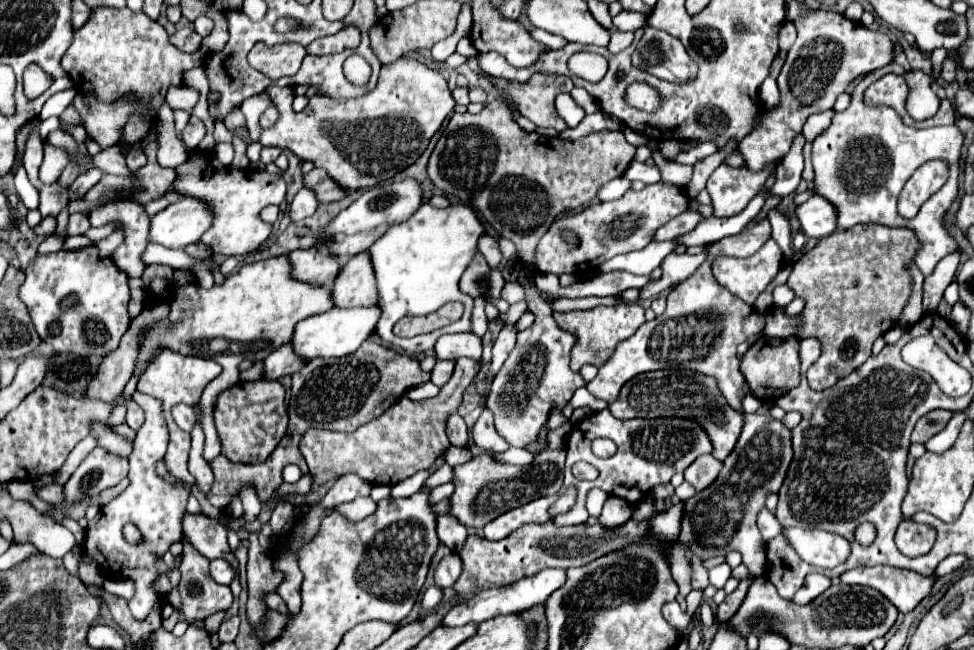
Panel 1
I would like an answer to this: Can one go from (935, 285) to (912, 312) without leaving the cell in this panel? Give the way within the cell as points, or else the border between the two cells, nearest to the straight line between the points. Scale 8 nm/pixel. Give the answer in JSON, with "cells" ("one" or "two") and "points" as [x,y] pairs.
{"cells":"two","points":[[925,279],[923,283],[923,309],[925,313]]}

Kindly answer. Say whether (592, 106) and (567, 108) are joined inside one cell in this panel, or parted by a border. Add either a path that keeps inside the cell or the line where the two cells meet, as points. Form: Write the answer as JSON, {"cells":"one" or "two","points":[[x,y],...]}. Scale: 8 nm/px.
{"cells":"two","points":[[570,93],[572,95],[572,98],[574,99],[574,102],[576,102],[578,106],[581,106],[586,111],[586,115]]}

